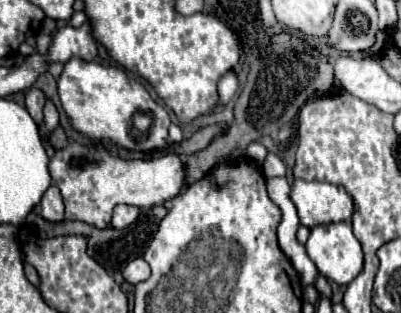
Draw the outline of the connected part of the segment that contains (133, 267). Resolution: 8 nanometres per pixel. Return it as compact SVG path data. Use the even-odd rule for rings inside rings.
M136 257L136 259L132 259L126 265L126 269L122 271L122 275L124 275L124 279L128 283L136 285L136 283L140 283L140 281L144 281L144 279L150 277L150 267L148 267L148 263L142 257Z

